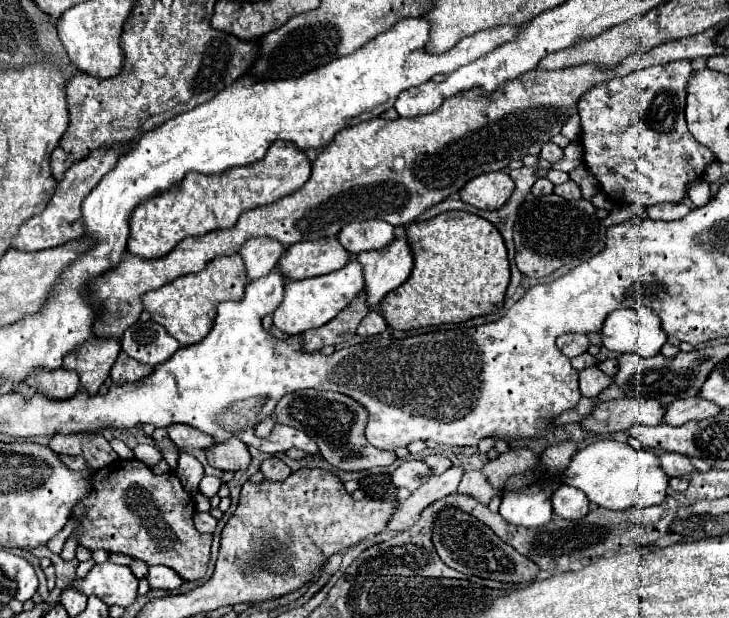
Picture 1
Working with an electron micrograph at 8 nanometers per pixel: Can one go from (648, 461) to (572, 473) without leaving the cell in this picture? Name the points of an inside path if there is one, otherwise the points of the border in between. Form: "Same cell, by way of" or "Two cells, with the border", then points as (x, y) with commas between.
Same cell, by way of (616, 476), (583, 468)

